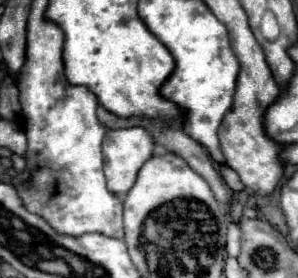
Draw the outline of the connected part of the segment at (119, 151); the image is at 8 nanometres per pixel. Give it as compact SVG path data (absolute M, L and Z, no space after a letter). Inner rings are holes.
M142 126L108 130L102 142L102 154L108 190L124 196L134 186L142 164L154 156L154 138Z

